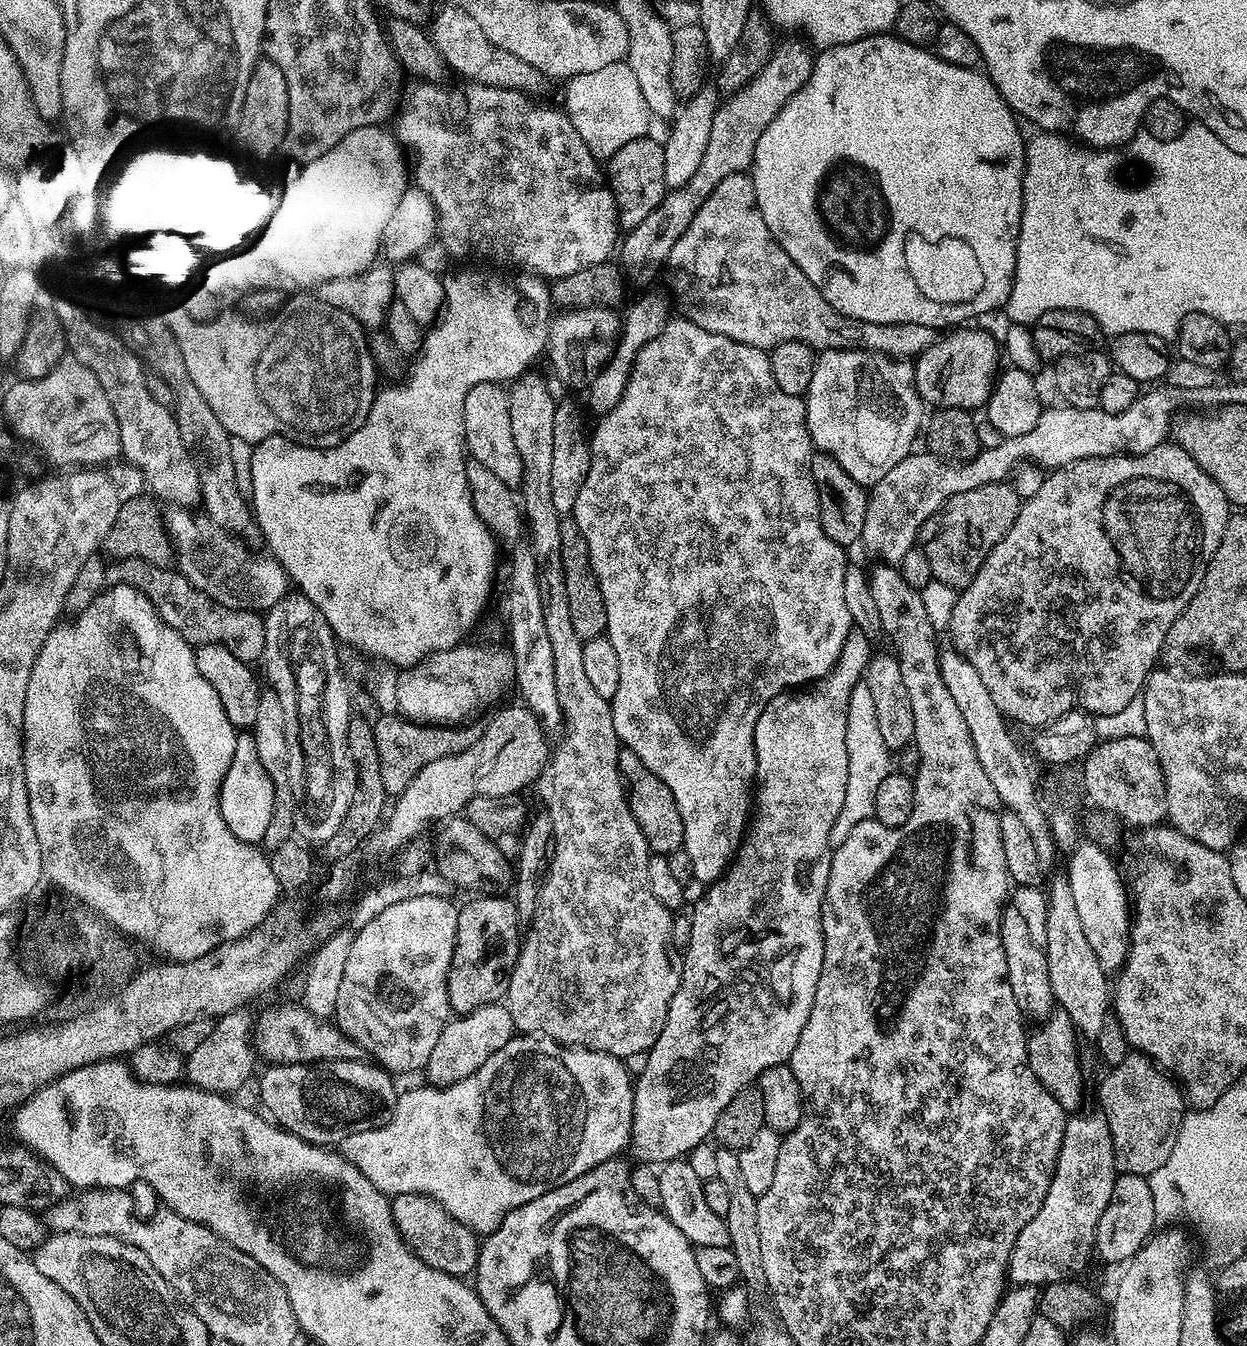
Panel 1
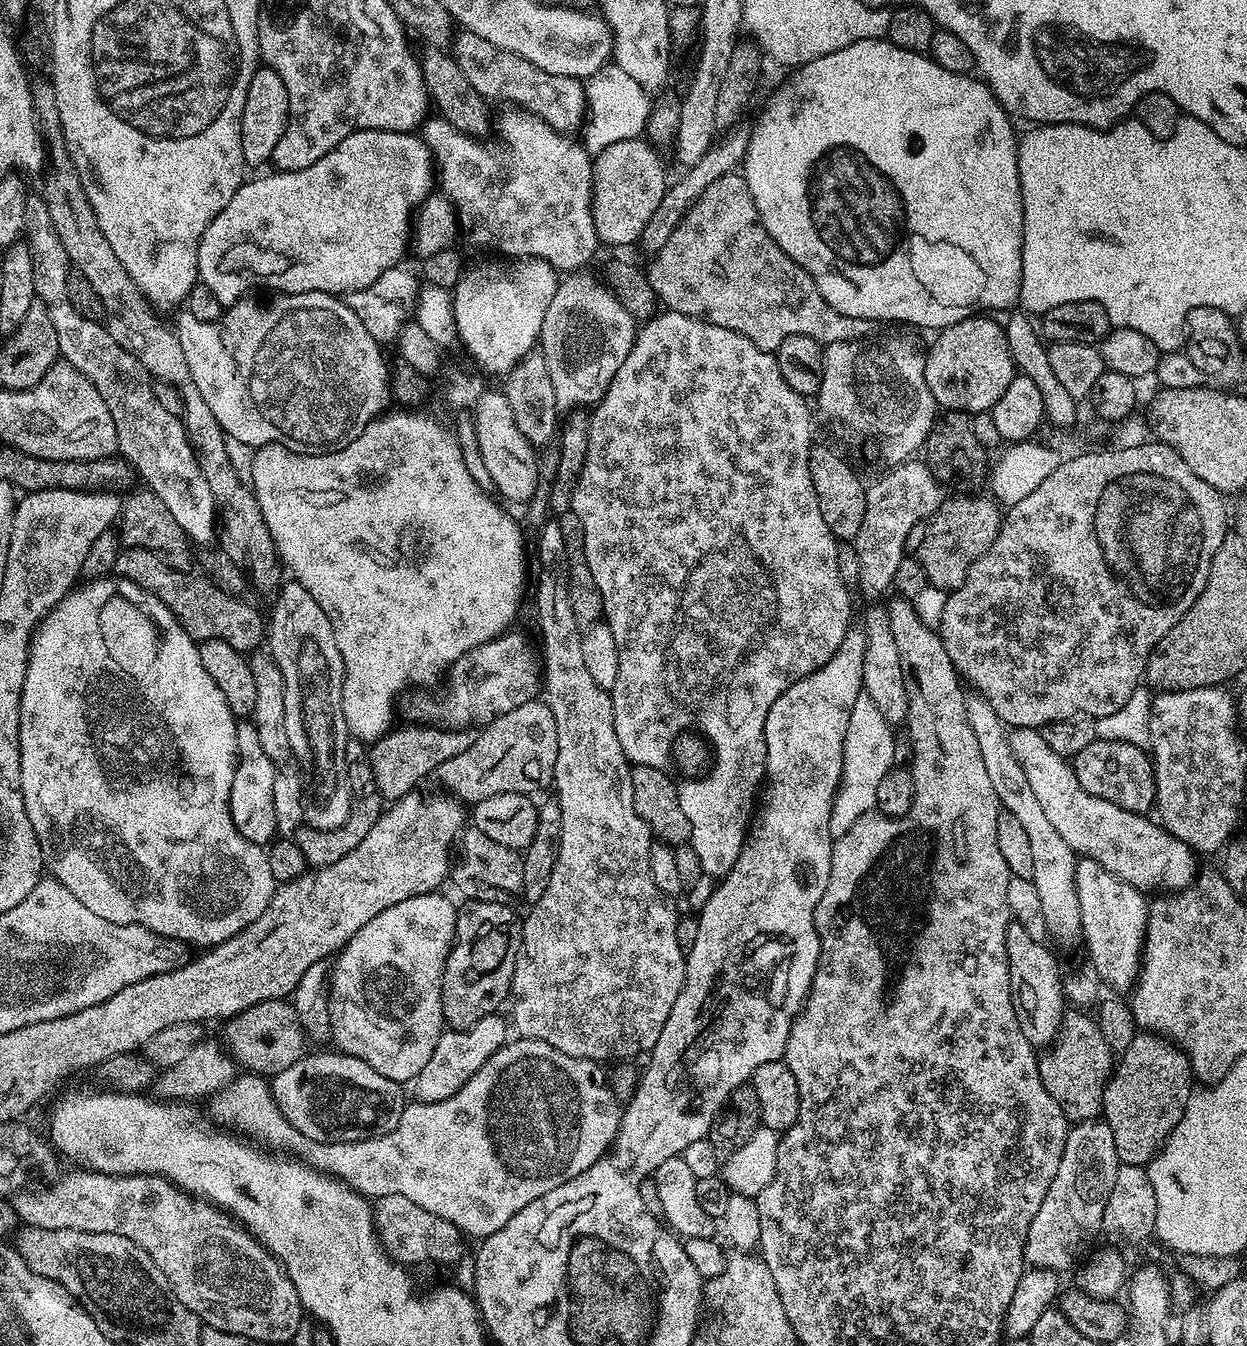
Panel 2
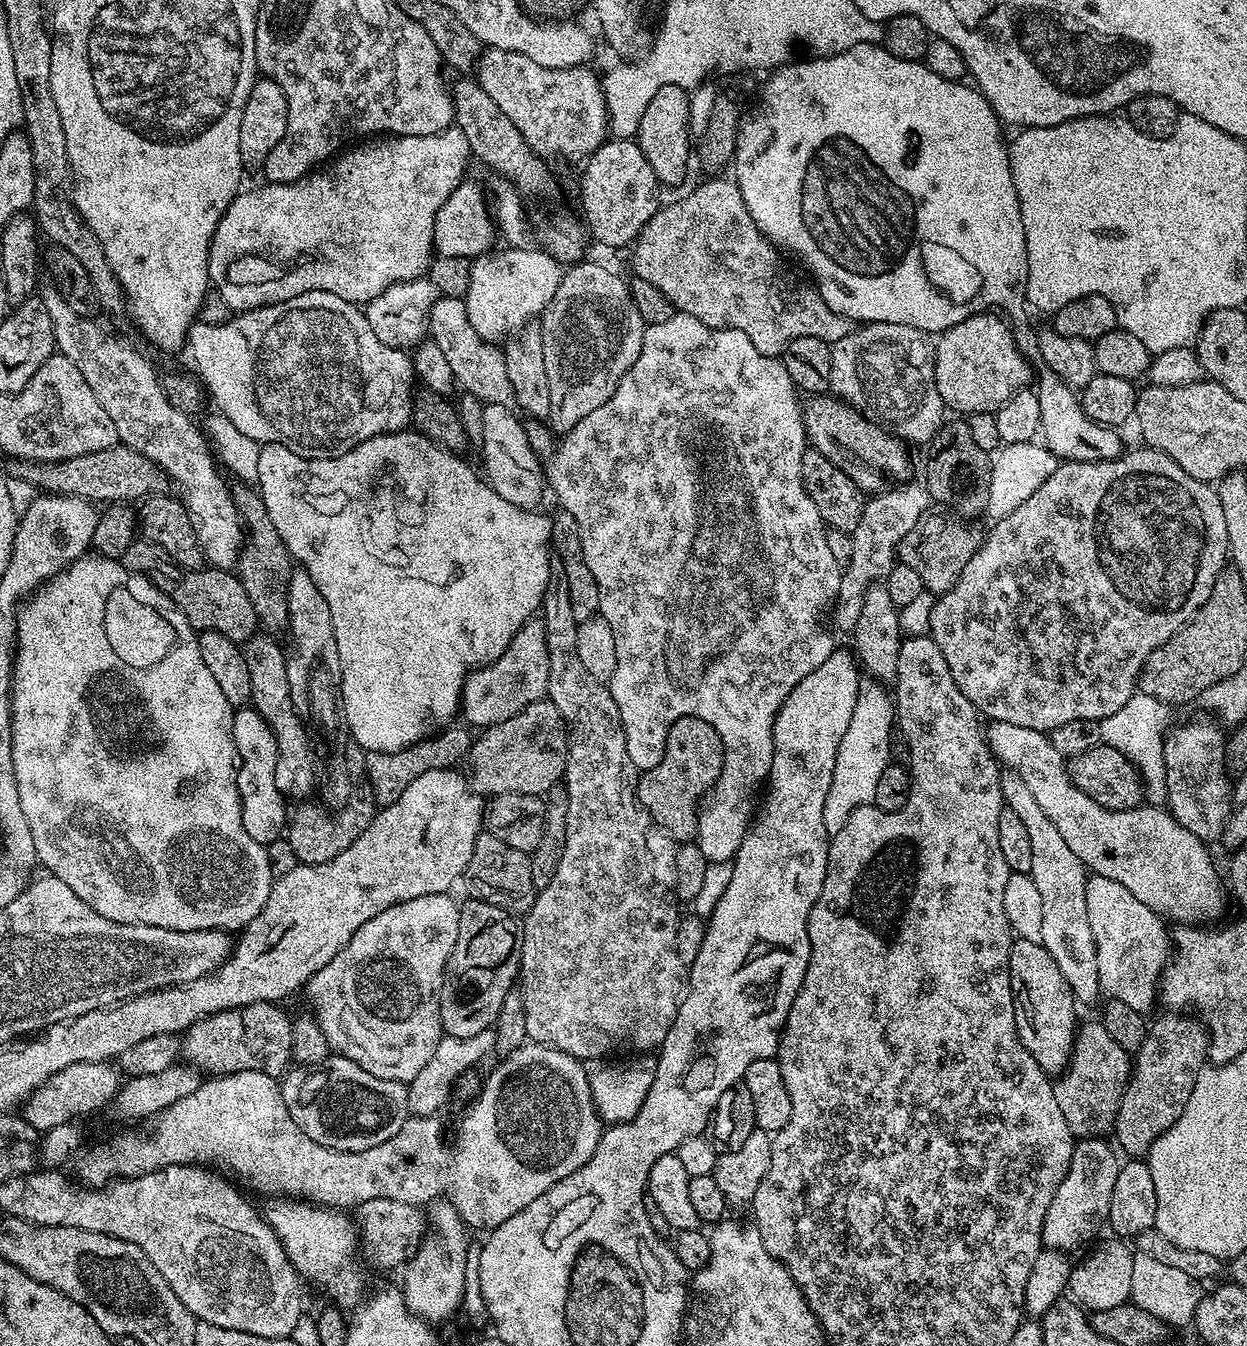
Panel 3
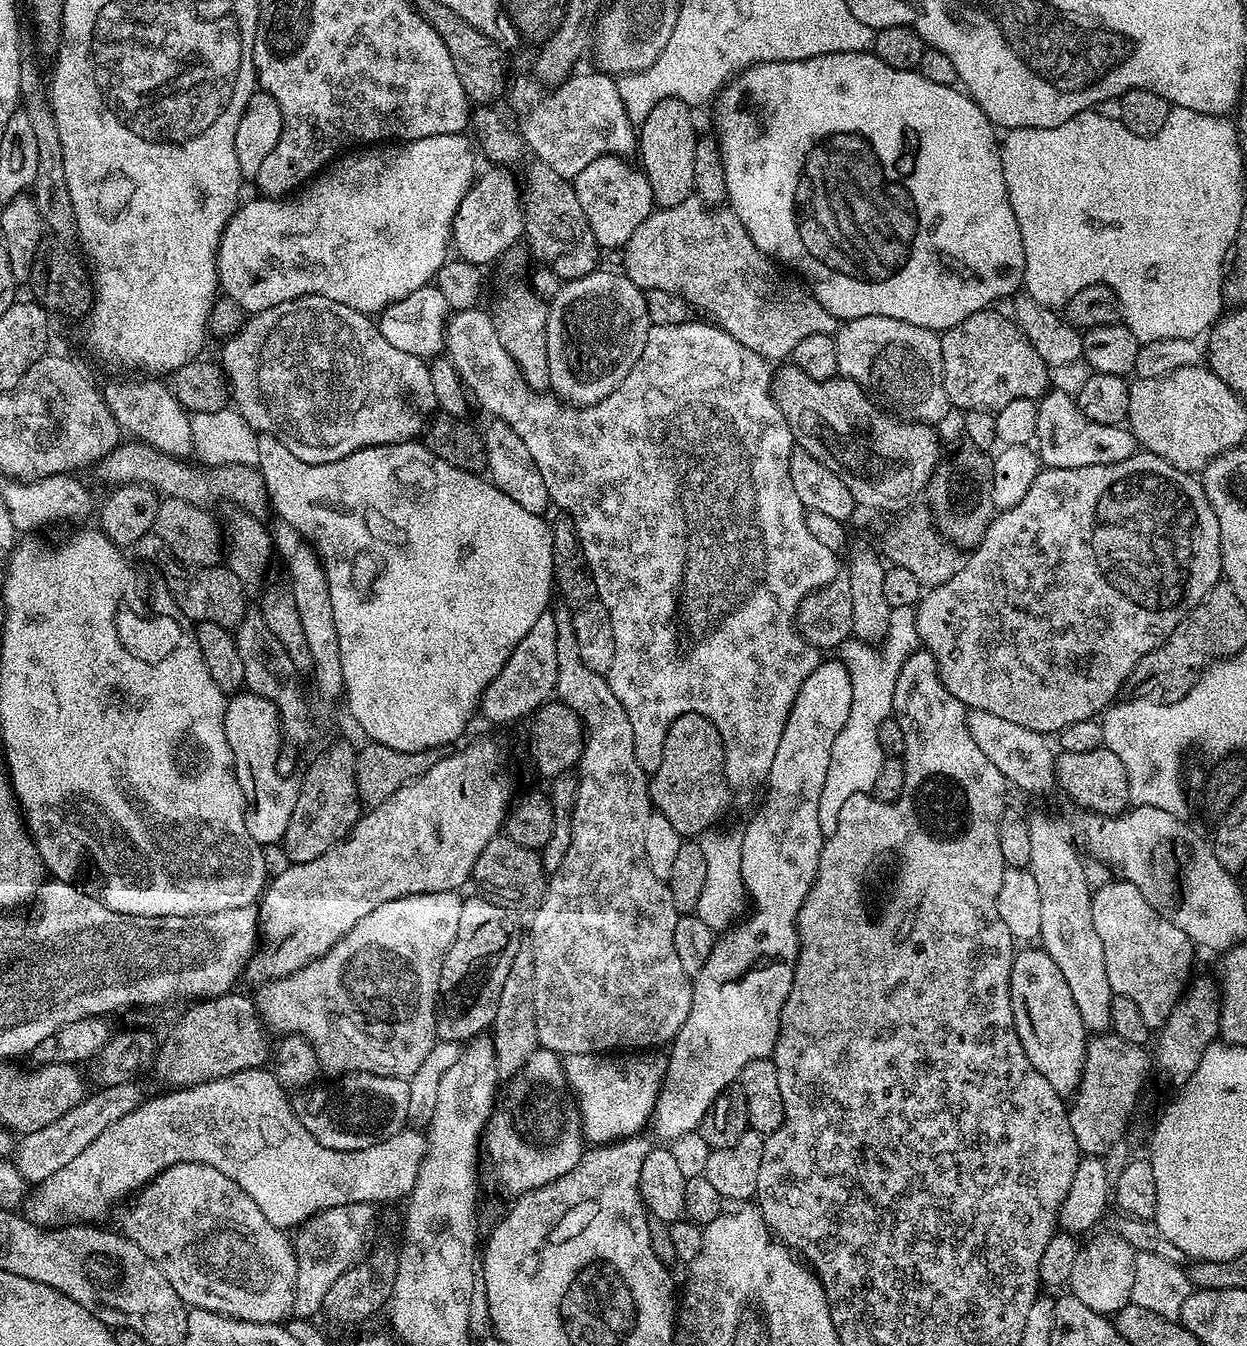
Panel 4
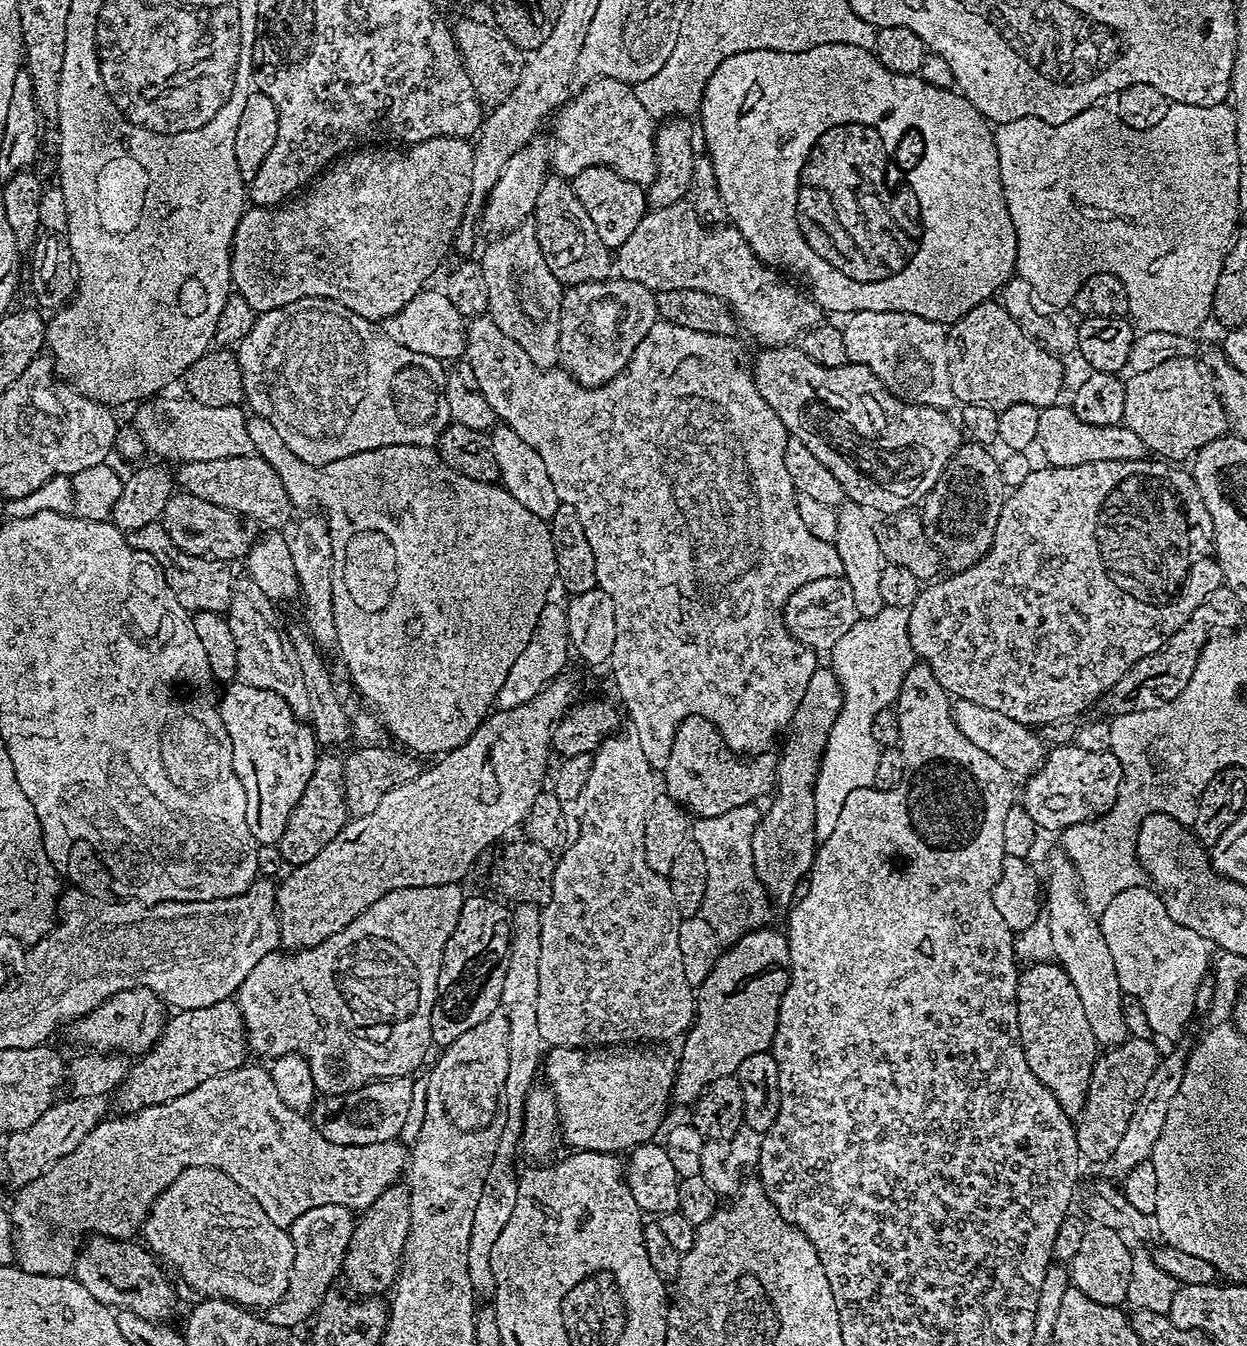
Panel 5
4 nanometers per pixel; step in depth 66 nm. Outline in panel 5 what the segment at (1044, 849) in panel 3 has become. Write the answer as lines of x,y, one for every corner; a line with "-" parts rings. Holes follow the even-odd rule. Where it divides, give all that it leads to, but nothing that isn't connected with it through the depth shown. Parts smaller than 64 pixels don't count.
1056,850
1049,858
1048,877
1043,877
1042,884
1042,904
1046,916
1048,912
1046,923
1055,963
1064,968
1070,982
1078,986
1078,999
1082,1002
1082,1010
1086,1010
1086,1019
1090,1022
1090,1031
1097,1045
1107,1050
1124,1043
1129,1035
1122,1019
1124,993
1114,970
1114,958
1110,958
1110,946
1106,946
1100,925
1083,900
1075,869
1063,851

